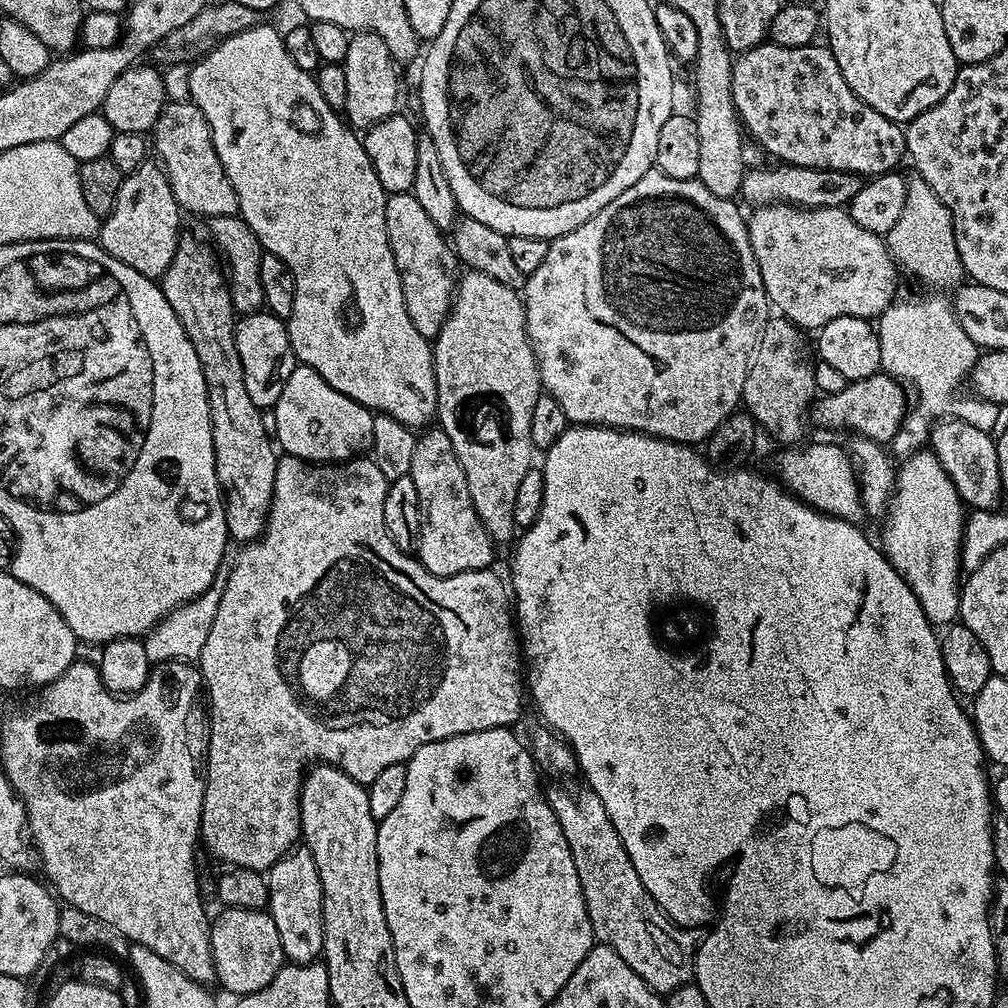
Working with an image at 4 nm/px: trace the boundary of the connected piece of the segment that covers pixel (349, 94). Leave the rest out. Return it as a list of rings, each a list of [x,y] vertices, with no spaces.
[[[365,30],[349,39],[343,68],[346,74],[346,102],[342,112],[353,129],[372,128],[397,111],[396,99],[400,96],[400,76],[396,73],[398,65],[377,32]]]

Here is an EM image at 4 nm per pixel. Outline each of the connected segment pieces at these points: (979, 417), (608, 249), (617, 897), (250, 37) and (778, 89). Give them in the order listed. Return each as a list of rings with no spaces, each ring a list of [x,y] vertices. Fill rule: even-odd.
[[[908,300],[905,304],[894,302],[885,312],[881,312],[878,317],[878,331],[880,334],[880,349],[882,358],[880,367],[889,376],[896,377],[905,385],[916,387],[916,392],[924,400],[929,400],[938,411],[950,420],[961,420],[969,426],[978,426],[978,430],[992,432],[996,424],[997,405],[988,400],[982,400],[975,394],[963,396],[960,393],[960,383],[969,379],[973,365],[976,364],[978,349],[974,342],[970,342],[970,337],[966,330],[958,322],[955,312],[945,310],[945,312],[932,312],[932,304],[928,300]]]
[[[653,170],[638,178],[630,190],[622,190],[614,202],[598,210],[598,214],[582,222],[582,226],[557,236],[549,243],[546,259],[539,264],[538,270],[534,270],[534,274],[525,279],[522,299],[528,341],[536,356],[543,391],[562,406],[569,425],[619,428],[625,432],[657,436],[659,440],[672,440],[676,444],[700,446],[714,434],[714,430],[718,430],[718,426],[722,426],[731,412],[737,411],[744,395],[748,364],[752,361],[752,353],[756,351],[764,325],[770,319],[770,305],[754,250],[750,246],[748,221],[745,213],[736,209],[736,203],[735,199],[727,200],[718,198],[718,194],[710,194],[710,190],[706,190],[698,179],[666,178],[666,174]]]
[[[552,782],[552,785],[547,785],[546,788],[546,795],[548,797],[548,804],[552,807],[554,810],[554,814],[558,818],[558,826],[562,826],[562,834],[566,838],[566,842],[570,846],[570,858],[574,858],[574,870],[578,870],[578,882],[582,882],[582,894],[584,895],[584,901],[586,902],[586,910],[590,914],[590,926],[592,927],[592,934],[593,937],[599,943],[605,944],[606,946],[610,946],[610,950],[614,950],[614,954],[618,954],[618,958],[622,958],[622,962],[626,962],[626,966],[630,966],[630,970],[634,970],[634,974],[638,974],[638,978],[642,978],[642,982],[646,982],[646,986],[650,986],[655,990],[655,992],[661,993],[661,994],[667,994],[669,992],[673,992],[676,988],[682,987],[683,984],[689,983],[693,979],[695,970],[696,970],[696,949],[698,947],[698,940],[689,929],[679,925],[675,924],[675,922],[672,921],[671,918],[668,917],[668,915],[663,912],[662,909],[658,906],[658,902],[654,902],[654,898],[650,893],[646,890],[646,886],[642,886],[642,878],[638,878],[638,870],[634,870],[634,862],[630,862],[630,854],[626,854],[626,846],[622,846],[622,838],[618,838],[618,830],[614,826],[614,822],[610,822],[610,814],[606,814],[606,806],[602,806],[602,798],[598,798],[595,794],[593,794],[591,788],[587,786],[581,786],[581,788],[567,788],[567,783],[564,782]]]
[[[261,22],[255,28],[242,30],[241,33],[221,40],[212,51],[196,60],[190,70],[192,73],[188,76],[188,92],[192,96],[189,97],[191,103],[196,104],[198,110],[202,110],[210,126],[218,162],[222,162],[222,170],[226,170],[226,178],[230,178],[230,186],[234,186],[234,194],[238,198],[240,207],[238,214],[247,222],[250,230],[254,230],[261,248],[282,258],[282,262],[286,262],[292,275],[294,310],[286,322],[286,327],[290,346],[294,350],[297,361],[310,366],[331,388],[346,394],[346,398],[354,398],[354,402],[371,408],[373,413],[398,418],[398,422],[413,430],[431,425],[436,416],[436,367],[432,361],[432,344],[429,337],[418,334],[414,322],[410,322],[410,314],[406,314],[406,302],[402,298],[402,282],[398,274],[398,266],[394,262],[394,254],[386,238],[388,196],[382,182],[378,182],[378,174],[374,174],[374,166],[371,158],[366,154],[363,139],[341,119],[337,109],[326,104],[316,85],[315,75],[298,70],[298,66],[294,66],[294,58],[286,54],[283,35],[279,31],[276,33],[267,22]]]
[[[765,42],[739,53],[732,62],[732,101],[743,131],[747,135],[749,132],[770,155],[777,156],[777,161],[786,164],[796,164],[799,168],[829,168],[839,172],[852,172],[861,178],[871,178],[881,176],[883,172],[893,171],[897,167],[896,163],[900,159],[903,161],[906,156],[904,128],[895,124],[890,118],[878,114],[878,110],[866,106],[866,102],[862,102],[862,98],[858,98],[858,94],[854,94],[854,90],[850,90],[846,78],[842,78],[842,70],[838,70],[838,62],[834,62],[834,54],[820,42],[813,42],[806,46],[778,46]]]

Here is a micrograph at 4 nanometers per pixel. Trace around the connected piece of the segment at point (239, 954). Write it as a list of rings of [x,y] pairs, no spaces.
[[[224,908],[221,913],[210,924],[210,946],[219,987],[233,992],[236,998],[249,996],[271,982],[286,963],[278,926],[274,926],[274,918],[268,911],[258,908]]]

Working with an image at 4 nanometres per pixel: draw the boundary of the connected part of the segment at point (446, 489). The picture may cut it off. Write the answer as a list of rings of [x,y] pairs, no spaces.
[[[432,426],[417,435],[408,477],[418,490],[422,510],[420,565],[435,576],[453,576],[489,567],[493,563],[494,541],[478,518],[478,510],[474,510],[474,498],[470,498],[466,474],[458,462],[458,454],[454,454],[454,442],[450,442],[443,428]]]

